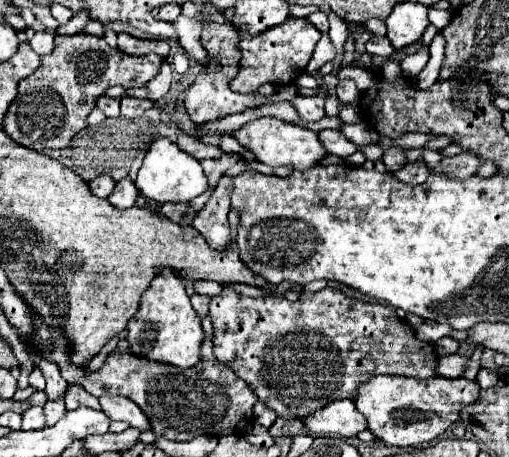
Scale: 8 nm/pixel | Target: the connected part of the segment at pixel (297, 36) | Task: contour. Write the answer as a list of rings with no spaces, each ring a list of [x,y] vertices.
[[[288,17],[282,25],[272,27],[258,37],[252,37],[248,33],[240,33],[242,59],[240,59],[238,75],[230,83],[230,87],[236,93],[248,95],[248,93],[256,91],[258,87],[262,87],[264,83],[284,85],[284,83],[294,81],[298,75],[302,75],[306,71],[306,65],[308,65],[320,37],[322,35],[318,33],[318,29],[312,27],[306,19],[294,19],[294,17]]]

